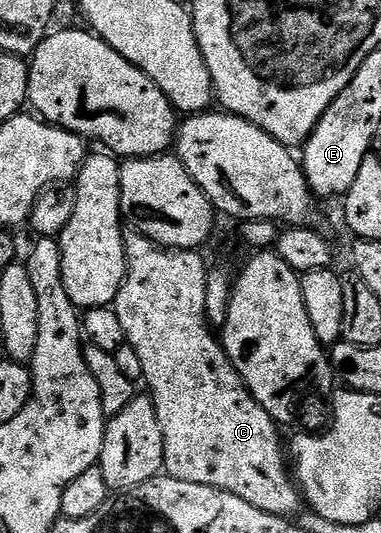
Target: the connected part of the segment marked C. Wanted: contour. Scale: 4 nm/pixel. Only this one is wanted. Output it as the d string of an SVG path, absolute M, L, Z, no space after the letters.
M130 229L123 232L123 244L127 258L127 276L123 278L123 284L119 286L119 292L113 306L117 317L121 317L121 329L125 329L126 346L137 349L137 357L141 361L141 369L143 370L142 382L147 383L148 388L146 387L146 390L149 392L151 400L155 402L157 421L161 421L161 437L165 445L163 465L166 474L171 475L174 479L189 481L193 485L209 485L213 489L228 491L237 497L241 497L241 501L249 501L249 505L253 505L270 515L298 516L301 511L301 492L293 482L293 475L289 470L289 455L285 450L285 439L283 443L282 437L279 436L280 428L275 420L269 417L269 413L265 413L265 409L261 409L261 405L251 396L249 389L243 384L243 378L229 361L227 351L217 338L216 332L207 323L205 281L207 280L208 260L203 260L199 256L198 250L173 251L169 247L162 247L153 241L149 241L149 237L145 237L140 231Z

